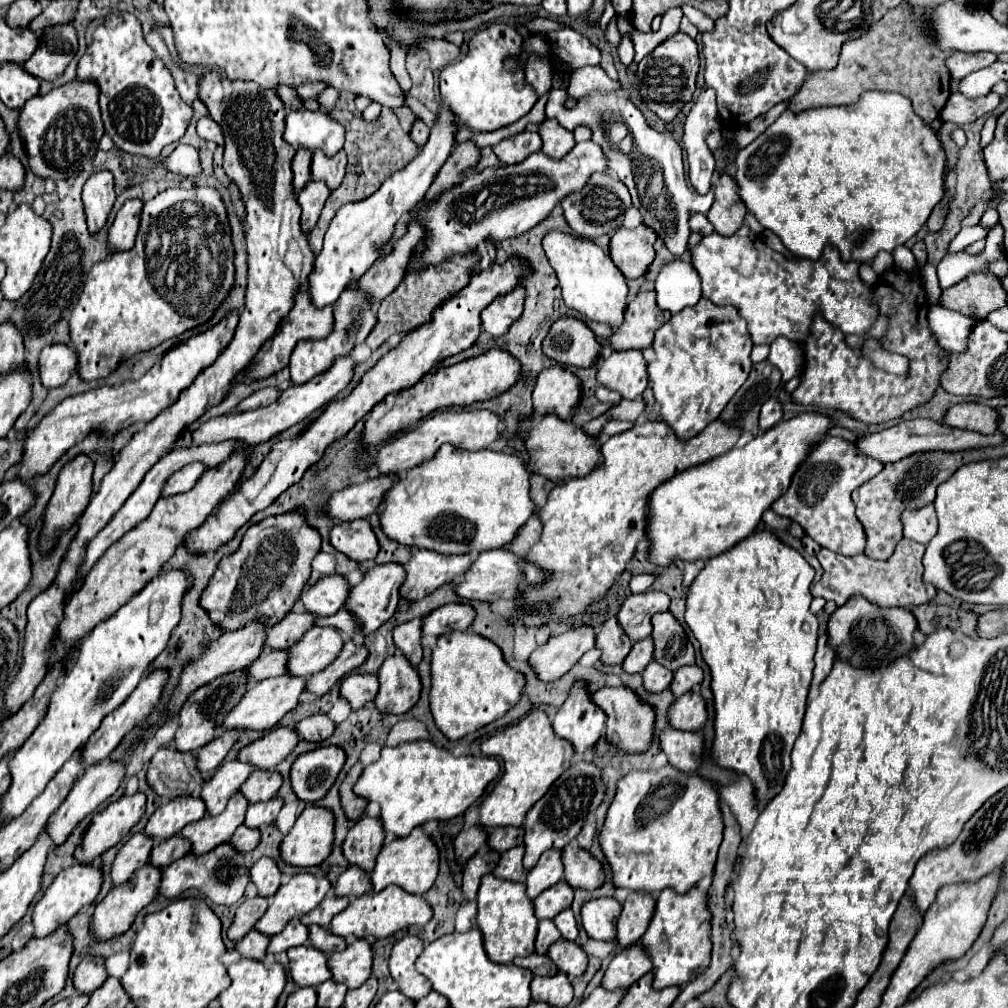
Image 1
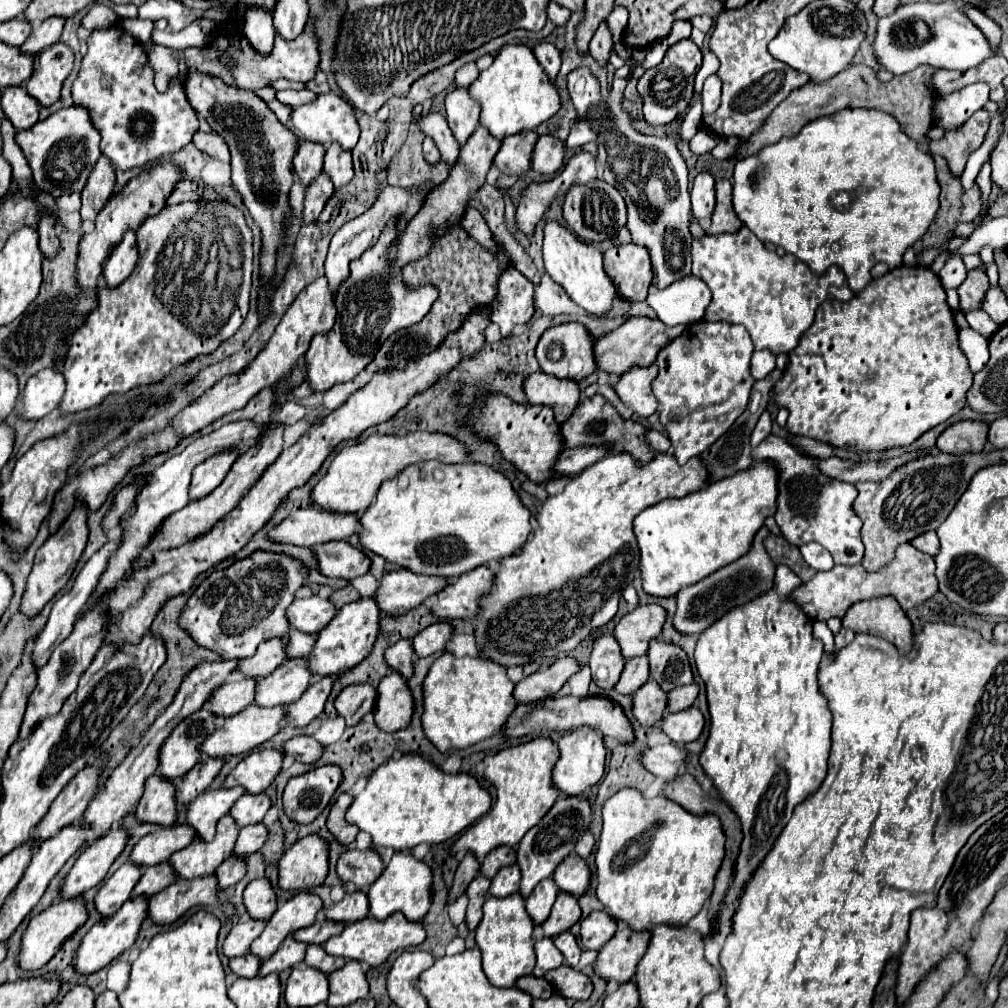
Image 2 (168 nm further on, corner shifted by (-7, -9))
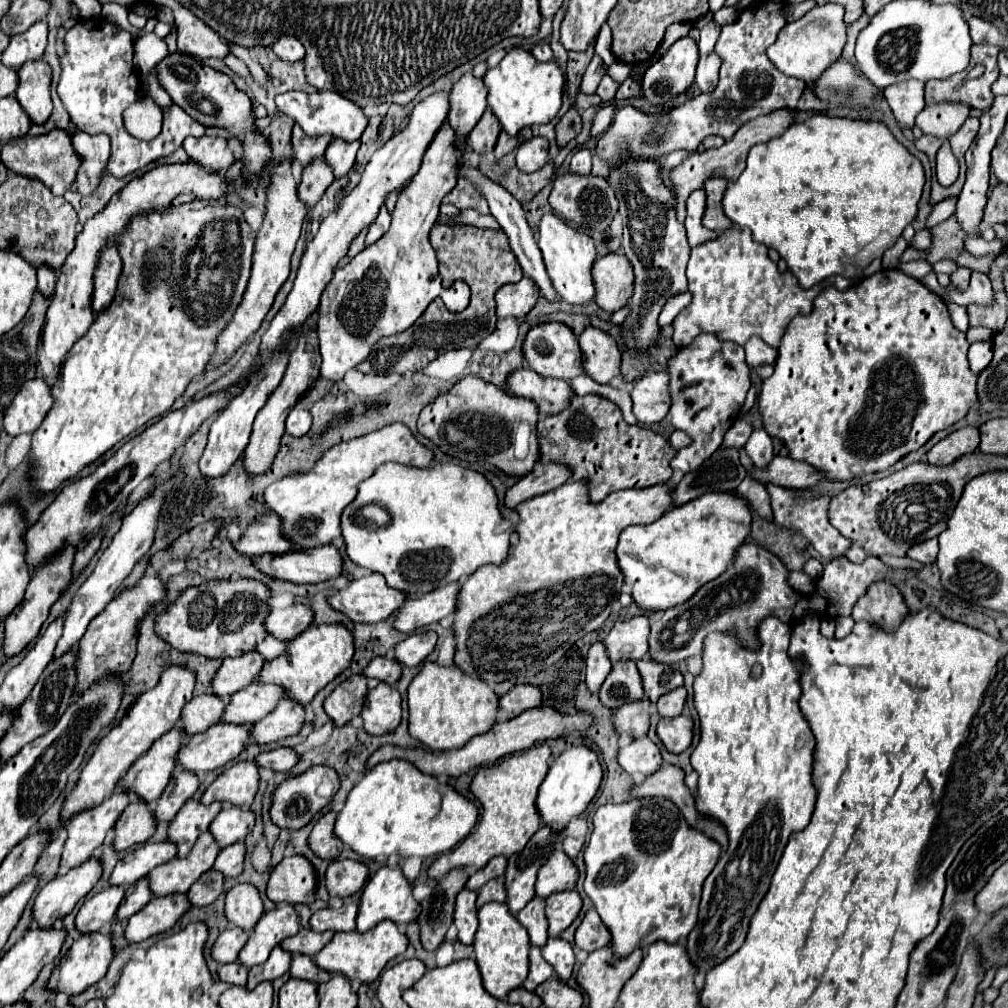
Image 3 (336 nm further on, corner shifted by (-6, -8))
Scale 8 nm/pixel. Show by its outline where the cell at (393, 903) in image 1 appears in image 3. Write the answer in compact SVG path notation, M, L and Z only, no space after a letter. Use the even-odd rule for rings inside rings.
M386 919L366 933L360 933L360 931L334 933L332 941L326 943L320 949L320 953L316 953L314 959L316 959L318 967L322 967L330 973L342 973L348 979L360 979L362 983L370 983L380 975L380 971L386 967L386 963L390 959L394 959L396 955L404 953L406 947L408 947L408 937L398 929L398 925L394 921Z

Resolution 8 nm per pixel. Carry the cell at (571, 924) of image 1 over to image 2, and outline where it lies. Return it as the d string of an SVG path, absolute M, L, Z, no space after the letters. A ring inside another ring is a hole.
M563 932L563 934L559 934L559 936L553 938L553 944L555 944L555 948L557 948L559 952L563 952L565 962L567 962L571 968L575 968L577 962L579 962L579 954L581 954L581 950L579 950L577 940L573 938L573 934L571 934L571 932Z

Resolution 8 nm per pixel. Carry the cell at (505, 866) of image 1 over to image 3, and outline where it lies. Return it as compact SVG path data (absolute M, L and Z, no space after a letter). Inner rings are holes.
M504 877L490 879L480 891L478 891L478 907L490 901L506 901L506 887L504 887Z

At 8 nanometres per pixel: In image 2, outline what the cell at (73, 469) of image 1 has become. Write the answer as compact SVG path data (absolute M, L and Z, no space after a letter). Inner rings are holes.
M75 508L69 518L65 520L65 524L59 528L59 532L55 532L51 538L47 538L47 542L37 550L35 554L35 564L33 564L33 570L27 578L27 588L25 588L25 594L23 594L23 600L21 600L21 612L27 616L27 618L33 618L37 616L43 606L69 582L83 550L85 550L85 544L87 544L87 512L85 508Z

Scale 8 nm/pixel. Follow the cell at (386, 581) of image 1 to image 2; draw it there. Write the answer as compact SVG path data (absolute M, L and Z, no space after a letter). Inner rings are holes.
M361 598L357 602L345 604L335 618L317 634L313 650L305 656L307 658L307 668L313 676L339 676L347 670L351 670L359 660L363 660L379 634L379 608L373 598Z

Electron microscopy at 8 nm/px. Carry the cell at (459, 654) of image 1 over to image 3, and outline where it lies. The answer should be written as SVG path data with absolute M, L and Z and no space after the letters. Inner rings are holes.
M426 661L408 687L410 735L432 751L464 747L474 735L492 729L500 711L500 697L478 675L466 675L456 665L442 667Z

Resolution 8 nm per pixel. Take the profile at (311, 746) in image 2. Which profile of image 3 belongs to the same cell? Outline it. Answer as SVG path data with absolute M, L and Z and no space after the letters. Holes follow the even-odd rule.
M278 747L256 757L260 767L272 767L274 771L290 771L300 761L300 755L290 747Z

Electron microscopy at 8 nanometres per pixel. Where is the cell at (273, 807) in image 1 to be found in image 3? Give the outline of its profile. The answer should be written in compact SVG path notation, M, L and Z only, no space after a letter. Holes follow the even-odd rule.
M238 841L220 851L214 869L222 871L226 877L236 877L244 869L244 859L246 859L246 845L244 841Z

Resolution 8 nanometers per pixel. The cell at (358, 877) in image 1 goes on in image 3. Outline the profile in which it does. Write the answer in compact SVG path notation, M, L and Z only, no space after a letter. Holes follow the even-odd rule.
M358 901L342 905L340 909L320 909L312 915L310 919L310 927L314 931L352 931L356 929L356 915L358 915Z

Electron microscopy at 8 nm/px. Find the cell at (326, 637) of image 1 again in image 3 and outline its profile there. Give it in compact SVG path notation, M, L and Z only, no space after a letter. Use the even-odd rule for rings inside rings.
M256 681L230 697L224 711L224 721L228 723L254 723L274 711L286 691L274 683Z

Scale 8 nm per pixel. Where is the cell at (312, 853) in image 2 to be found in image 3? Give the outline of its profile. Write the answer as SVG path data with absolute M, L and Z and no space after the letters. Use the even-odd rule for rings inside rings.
M302 855L284 857L270 873L266 895L274 903L312 903L316 899L314 865Z

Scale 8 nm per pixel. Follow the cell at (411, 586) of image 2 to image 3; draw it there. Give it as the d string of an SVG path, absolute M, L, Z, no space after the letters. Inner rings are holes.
M370 573L362 579L354 579L346 589L330 597L330 605L346 613L352 621L380 623L402 607L408 599L406 591L388 587L380 573Z

